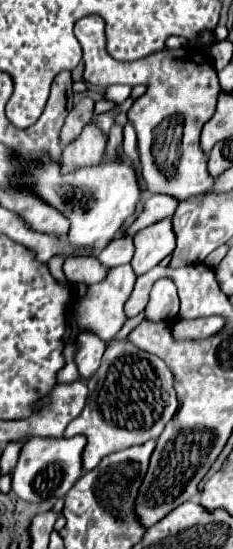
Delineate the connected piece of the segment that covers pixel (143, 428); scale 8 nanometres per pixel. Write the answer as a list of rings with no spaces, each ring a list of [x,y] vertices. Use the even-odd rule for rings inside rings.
[[[113,338],[107,342],[101,366],[91,382],[87,382],[87,406],[81,416],[77,416],[65,428],[65,438],[73,438],[75,434],[83,434],[87,438],[87,446],[81,454],[83,470],[93,470],[105,456],[113,452],[157,438],[179,406],[173,384],[173,372],[161,358],[139,350],[129,342],[129,338]]]

